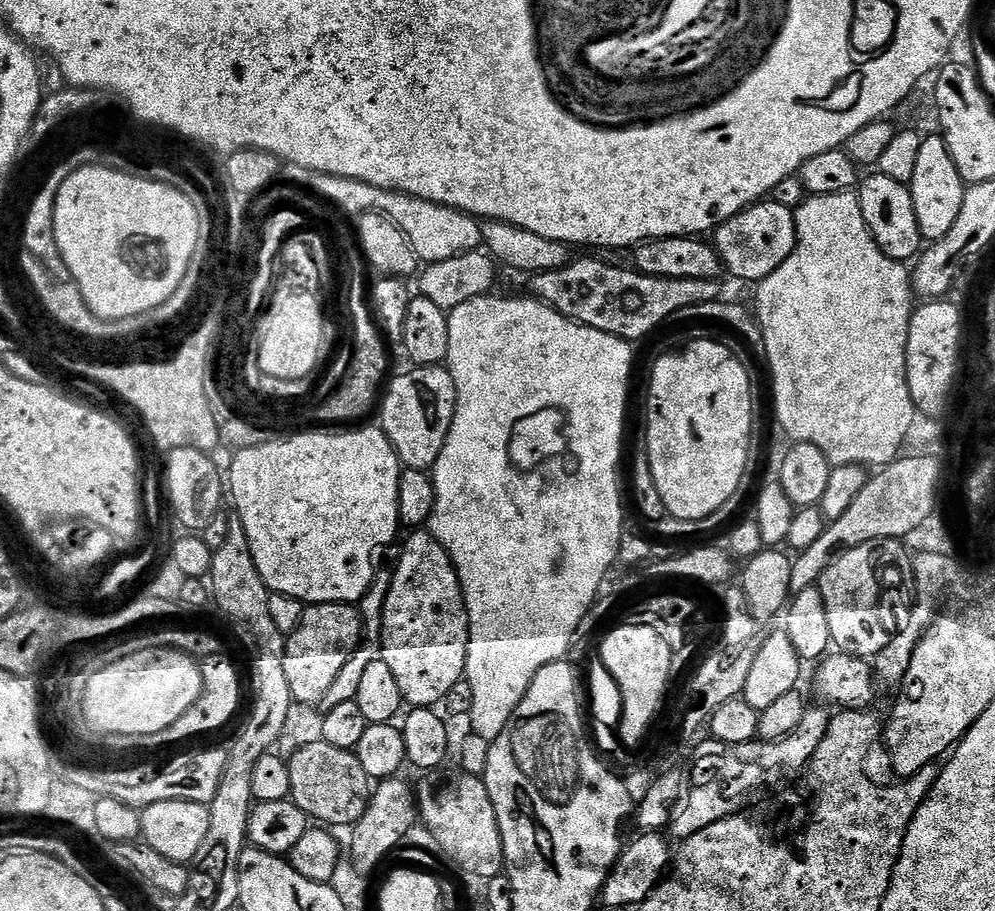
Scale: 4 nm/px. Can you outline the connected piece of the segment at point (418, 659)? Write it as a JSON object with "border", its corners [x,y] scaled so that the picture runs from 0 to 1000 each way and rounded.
{"border":[[[418,582],[411,588],[414,589],[407,595],[398,615],[398,623],[393,625],[394,638],[382,679],[381,723],[392,731],[407,774],[434,777],[441,768],[442,772],[449,769],[452,757],[467,745],[470,735],[470,671],[452,608],[448,608],[446,600],[429,582]]]}

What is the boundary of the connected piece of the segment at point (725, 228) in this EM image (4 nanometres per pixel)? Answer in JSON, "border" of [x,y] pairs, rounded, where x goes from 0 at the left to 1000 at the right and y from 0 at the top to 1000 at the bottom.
{"border":[[[775,217],[756,224],[719,251],[718,271],[727,297],[744,307],[763,310],[769,307],[794,279],[800,269],[800,238],[797,229],[782,226]]]}

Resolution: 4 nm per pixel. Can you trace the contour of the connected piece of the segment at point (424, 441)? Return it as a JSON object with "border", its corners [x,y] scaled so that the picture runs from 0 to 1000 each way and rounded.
{"border":[[[418,402],[413,406],[415,408],[406,408],[403,413],[395,412],[389,418],[380,448],[380,465],[406,514],[430,518],[438,513],[440,498],[444,498],[444,490],[448,490],[456,463],[458,425],[449,403]]]}

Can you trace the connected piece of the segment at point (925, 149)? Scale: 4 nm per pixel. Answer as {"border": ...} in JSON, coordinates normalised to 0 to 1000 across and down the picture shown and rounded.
{"border":[[[940,148],[928,150],[927,165],[923,165],[923,179],[915,203],[919,239],[923,239],[926,260],[933,266],[948,261],[959,249],[959,243],[967,231],[967,217],[971,205],[967,191],[963,191],[963,182],[959,182],[959,173],[955,173],[955,165],[948,148]]]}

